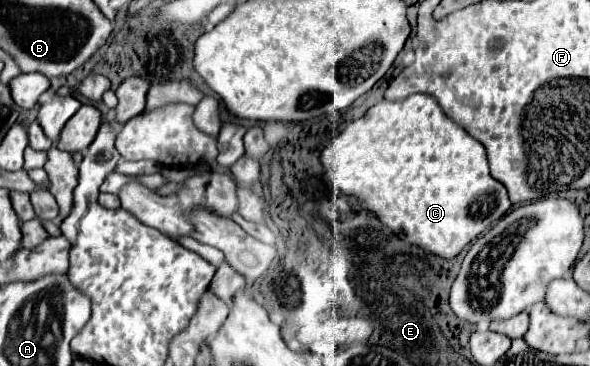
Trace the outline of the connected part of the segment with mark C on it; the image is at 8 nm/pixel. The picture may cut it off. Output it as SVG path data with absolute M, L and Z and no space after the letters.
M414 94L396 102L382 98L324 148L322 164L328 176L332 172L332 184L340 192L360 196L364 206L392 232L442 258L454 258L512 208L506 186L490 176L484 146L448 118L430 94Z

